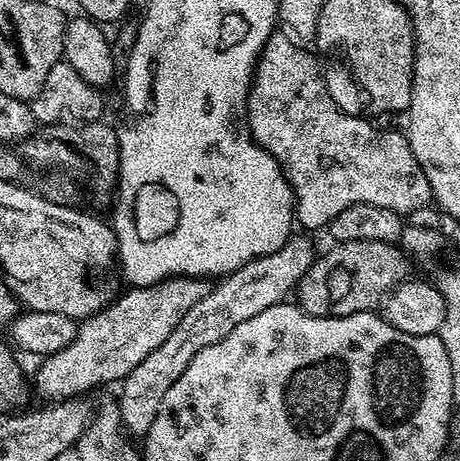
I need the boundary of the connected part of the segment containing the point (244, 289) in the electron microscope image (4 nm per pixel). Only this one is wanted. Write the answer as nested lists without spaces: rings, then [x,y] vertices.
[[[291,235],[289,240],[267,256],[258,256],[255,260],[249,260],[244,266],[240,266],[229,276],[223,276],[211,287],[210,291],[180,318],[180,326],[168,334],[168,338],[136,370],[132,370],[126,375],[126,379],[121,381],[122,393],[116,396],[116,403],[120,410],[122,427],[131,437],[145,438],[150,432],[150,427],[154,421],[154,415],[158,412],[160,402],[164,394],[168,394],[168,389],[184,370],[188,370],[188,362],[204,350],[204,346],[212,346],[220,342],[240,322],[248,322],[248,318],[256,318],[260,310],[268,310],[268,306],[281,304],[287,299],[286,296],[297,289],[300,278],[312,266],[316,259],[314,244],[306,236]]]

